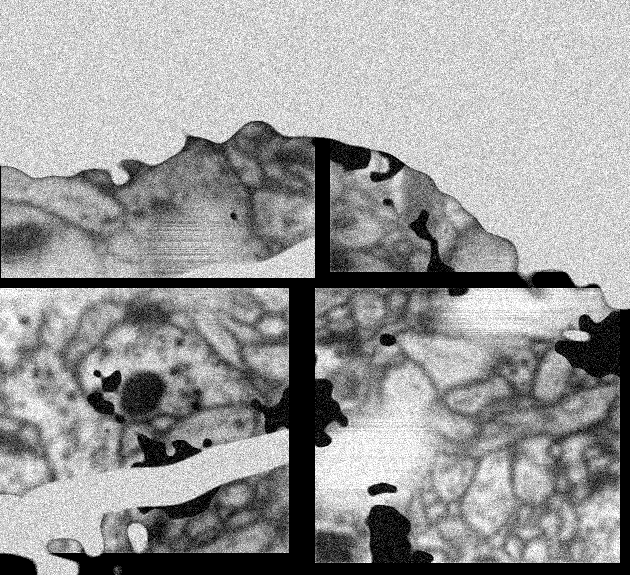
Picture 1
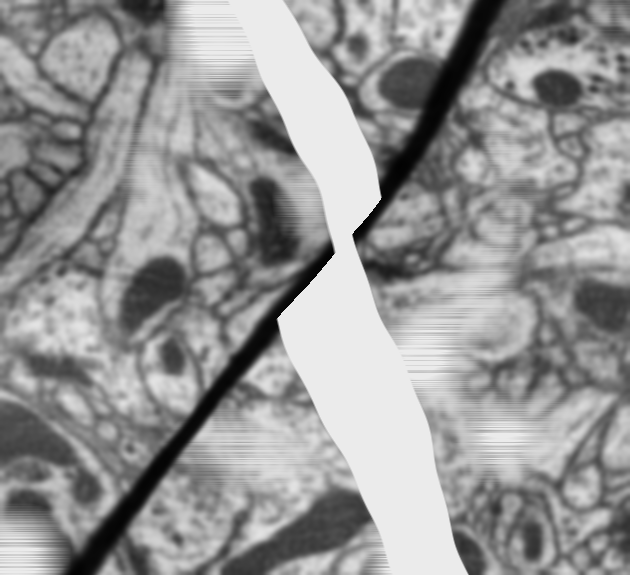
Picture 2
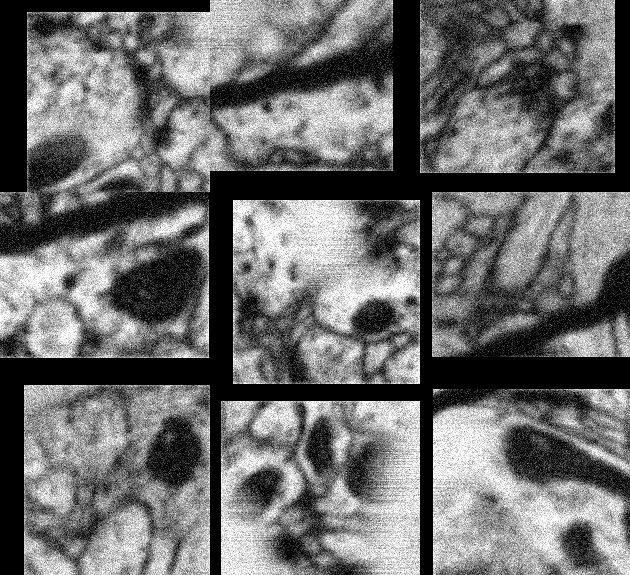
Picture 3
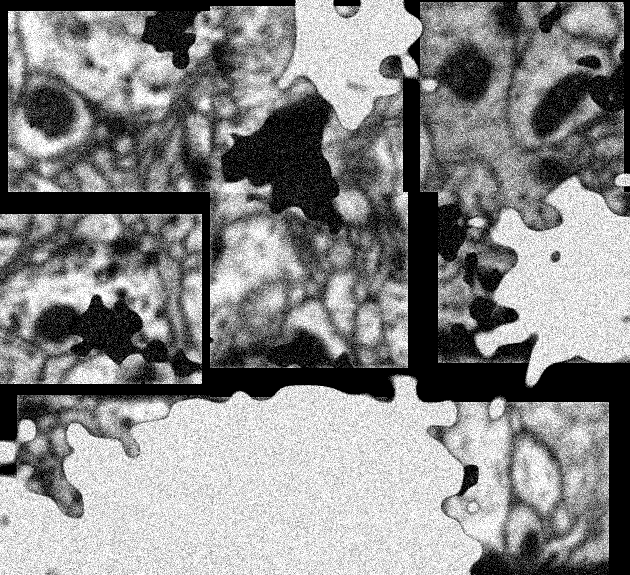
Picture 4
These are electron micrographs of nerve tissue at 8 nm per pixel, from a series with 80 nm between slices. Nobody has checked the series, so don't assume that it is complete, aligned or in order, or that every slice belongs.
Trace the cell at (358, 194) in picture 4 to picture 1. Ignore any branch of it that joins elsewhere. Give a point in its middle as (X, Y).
(535, 476)

